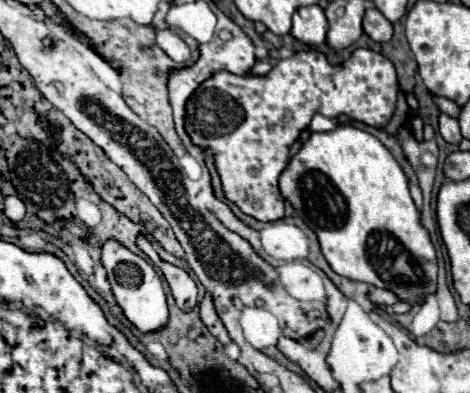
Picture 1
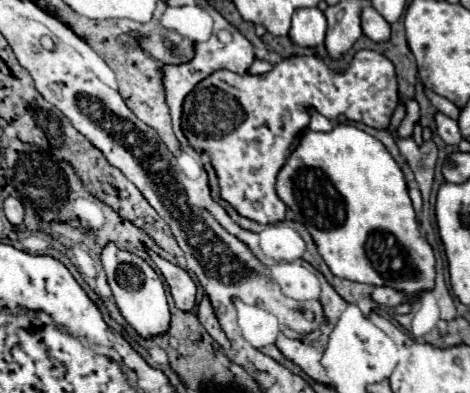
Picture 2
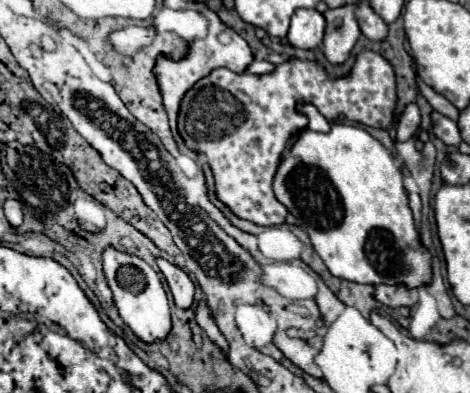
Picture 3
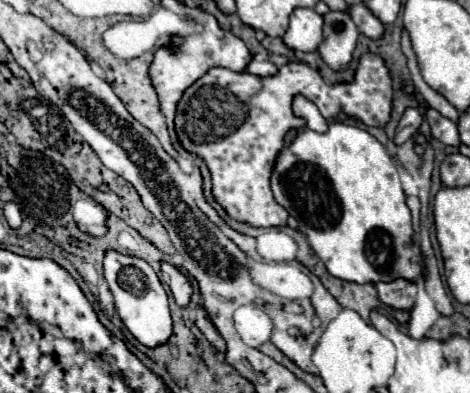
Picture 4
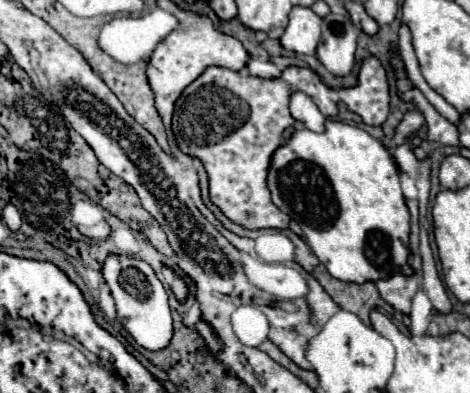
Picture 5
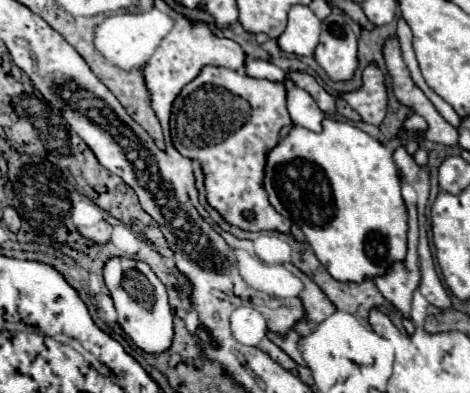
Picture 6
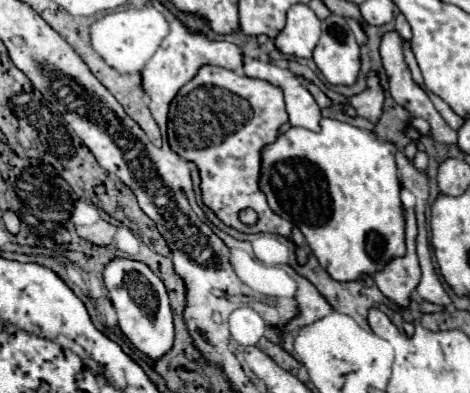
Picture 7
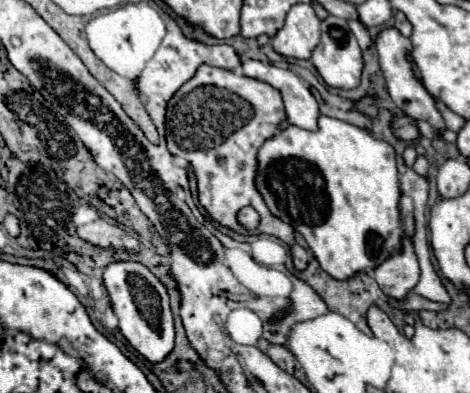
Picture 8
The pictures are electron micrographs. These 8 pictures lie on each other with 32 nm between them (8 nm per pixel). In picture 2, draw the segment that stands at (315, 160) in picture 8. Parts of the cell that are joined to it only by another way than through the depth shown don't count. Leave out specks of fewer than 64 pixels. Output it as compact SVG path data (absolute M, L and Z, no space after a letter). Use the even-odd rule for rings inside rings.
M334 124L326 134L304 130L298 146L278 172L276 194L294 212L296 220L306 226L334 276L372 286L390 286L406 294L434 286L434 252L420 232L404 174L384 144L368 132L350 124Z

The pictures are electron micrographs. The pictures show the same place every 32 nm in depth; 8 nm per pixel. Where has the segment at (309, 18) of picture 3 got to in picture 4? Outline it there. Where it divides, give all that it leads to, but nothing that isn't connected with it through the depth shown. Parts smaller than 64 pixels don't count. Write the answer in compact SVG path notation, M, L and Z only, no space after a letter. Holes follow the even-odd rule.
M294 8L290 16L290 26L282 36L282 42L290 50L316 52L322 40L322 24L322 16L316 14L312 8Z

